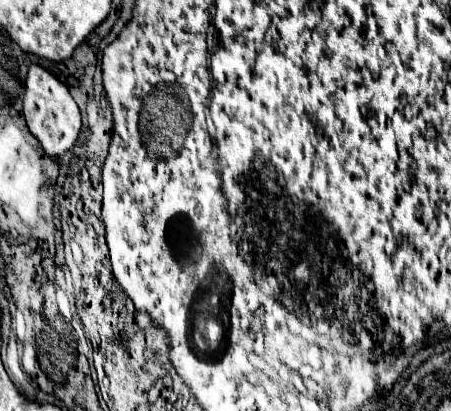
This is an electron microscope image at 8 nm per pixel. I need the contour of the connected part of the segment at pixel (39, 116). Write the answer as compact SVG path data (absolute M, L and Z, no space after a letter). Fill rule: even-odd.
M32 64L28 69L26 78L26 94L24 94L24 118L28 124L28 130L38 138L44 152L52 158L68 152L80 132L82 132L82 114L78 104L74 102L70 88L60 82L52 72L46 68Z

